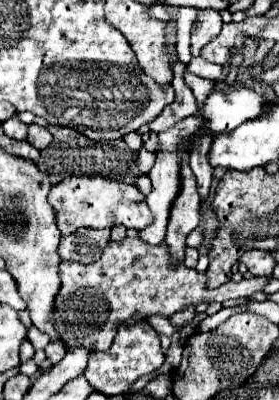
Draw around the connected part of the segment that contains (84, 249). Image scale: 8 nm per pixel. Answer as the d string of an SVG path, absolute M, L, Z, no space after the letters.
M79 228L77 232L63 236L59 244L61 260L75 260L83 264L91 264L101 258L103 248L109 242L109 228L93 230L93 228Z

